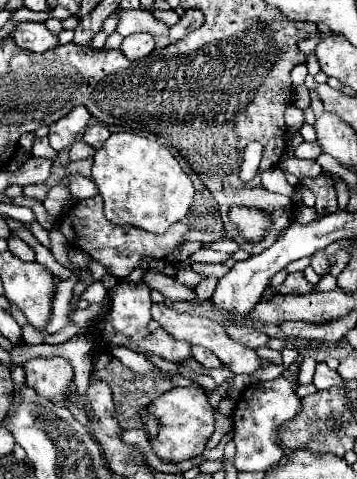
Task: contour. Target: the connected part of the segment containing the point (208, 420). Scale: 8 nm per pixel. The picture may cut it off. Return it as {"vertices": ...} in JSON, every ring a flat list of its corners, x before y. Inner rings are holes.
{"vertices":[[197,386,191,388,173,388,171,392,165,392,163,396,155,398,147,406,149,414,159,420,159,430,157,436,151,438,151,448,157,454,157,458,167,460,167,462,183,462,193,456,203,454,207,440,215,432,215,416,213,408,209,404,209,398,205,392]]}

